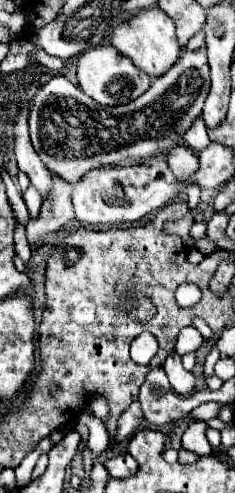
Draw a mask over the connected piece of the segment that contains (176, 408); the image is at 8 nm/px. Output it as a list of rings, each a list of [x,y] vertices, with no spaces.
[[[152,368],[146,376],[146,382],[140,388],[140,404],[144,420],[154,426],[164,426],[180,420],[188,412],[184,406],[182,396],[176,396],[170,388],[168,376],[162,368]]]

